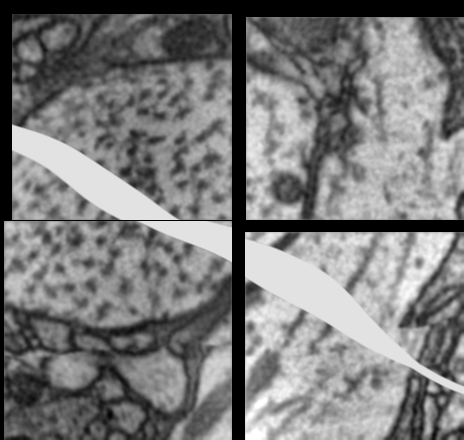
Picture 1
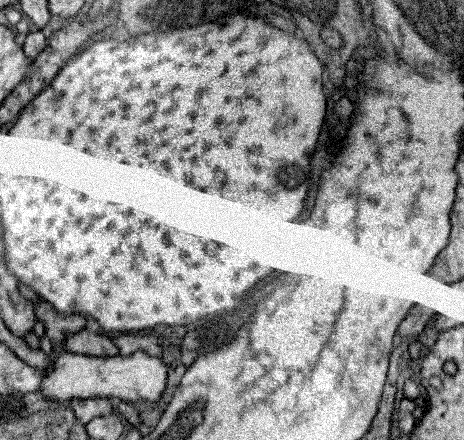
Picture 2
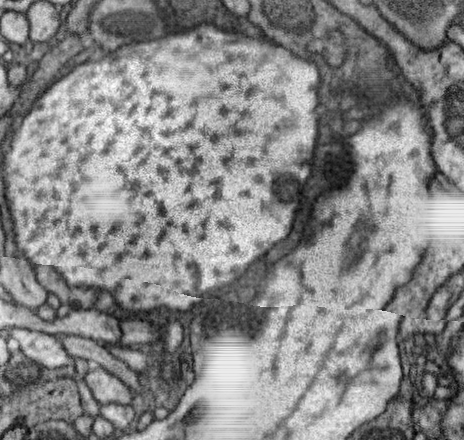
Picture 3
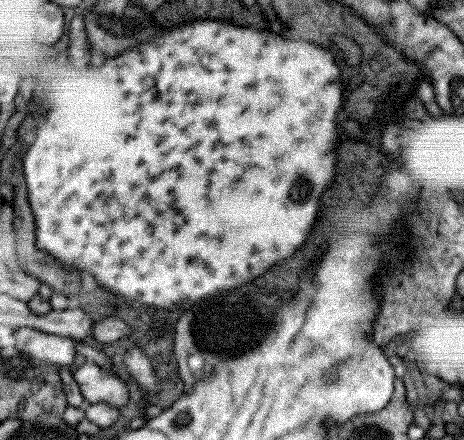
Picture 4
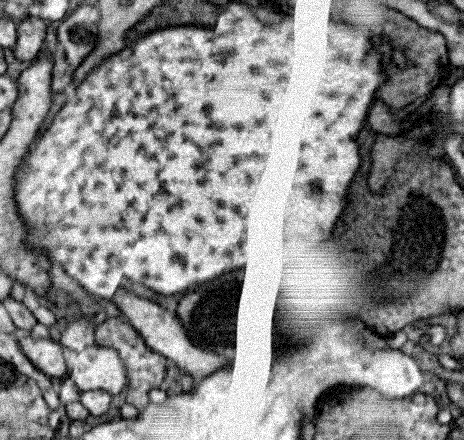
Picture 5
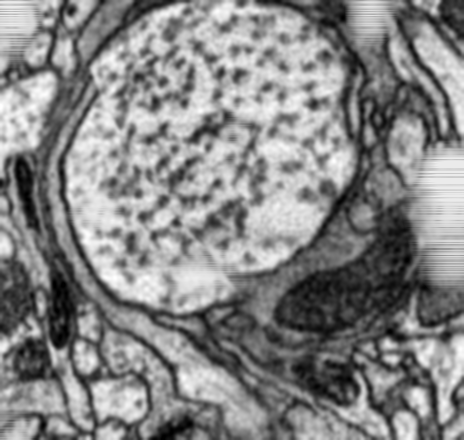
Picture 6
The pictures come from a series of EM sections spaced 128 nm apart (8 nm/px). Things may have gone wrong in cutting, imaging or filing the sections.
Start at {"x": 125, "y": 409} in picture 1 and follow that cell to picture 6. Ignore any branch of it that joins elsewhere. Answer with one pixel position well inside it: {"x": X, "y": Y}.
{"x": 110, "y": 436}

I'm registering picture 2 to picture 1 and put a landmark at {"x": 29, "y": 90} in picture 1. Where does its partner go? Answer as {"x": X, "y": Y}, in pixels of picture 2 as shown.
{"x": 35, "y": 55}

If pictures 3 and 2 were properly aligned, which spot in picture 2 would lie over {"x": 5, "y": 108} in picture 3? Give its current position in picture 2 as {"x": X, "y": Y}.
{"x": 21, "y": 86}

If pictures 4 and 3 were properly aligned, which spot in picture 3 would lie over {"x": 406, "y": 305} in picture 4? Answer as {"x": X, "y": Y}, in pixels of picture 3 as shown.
{"x": 395, "y": 304}

